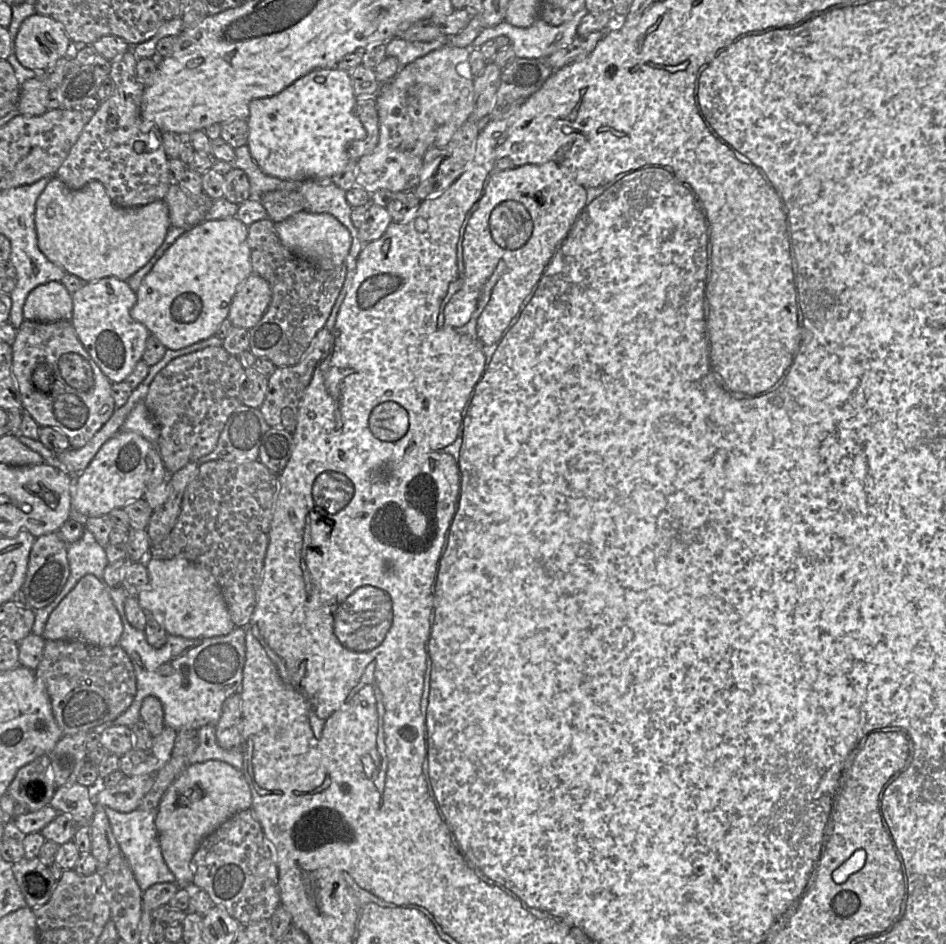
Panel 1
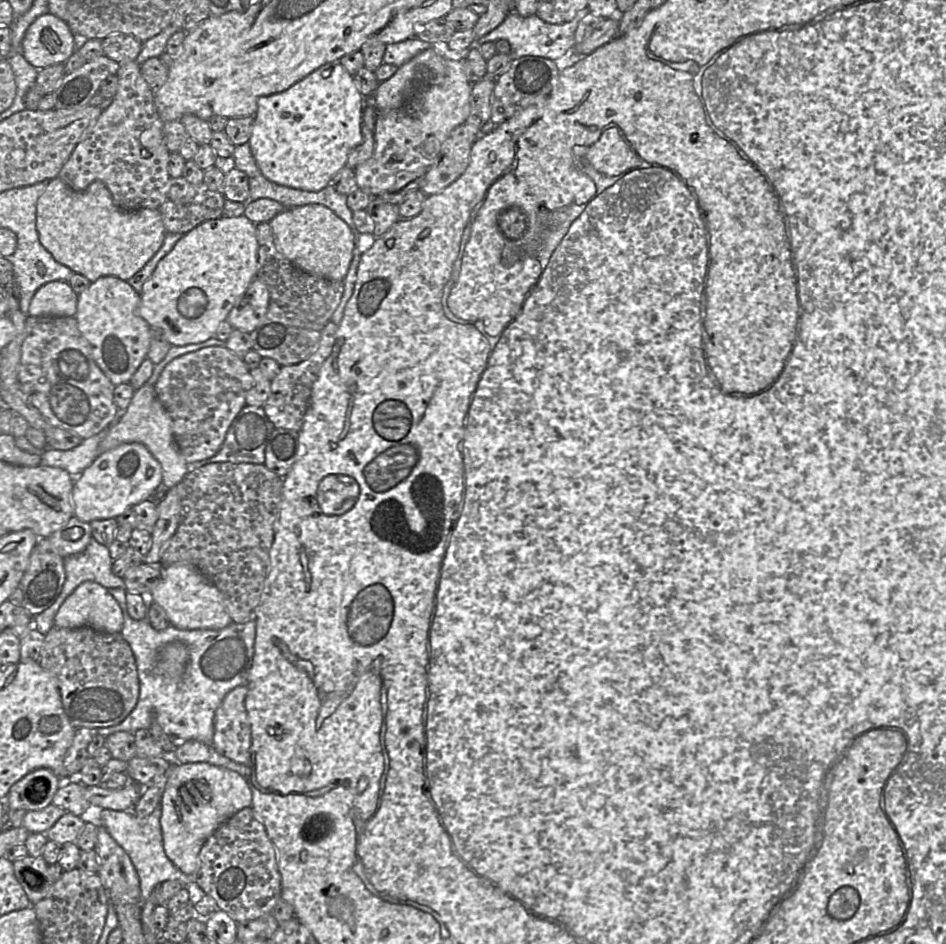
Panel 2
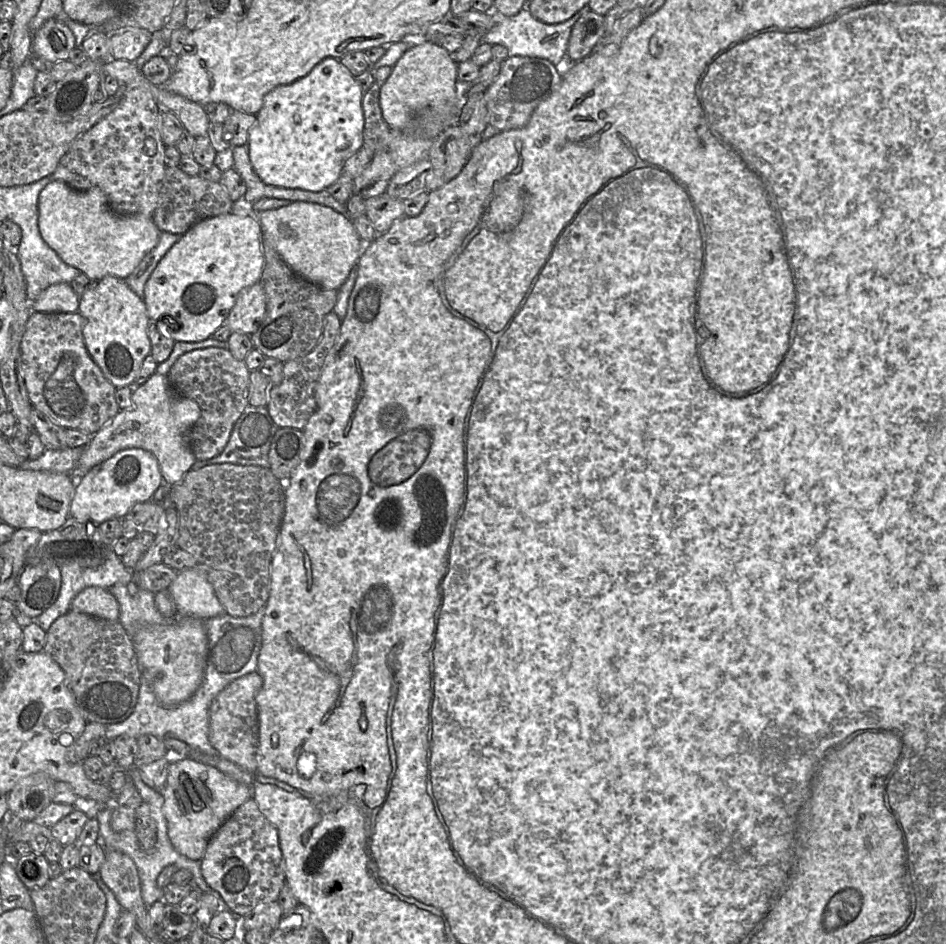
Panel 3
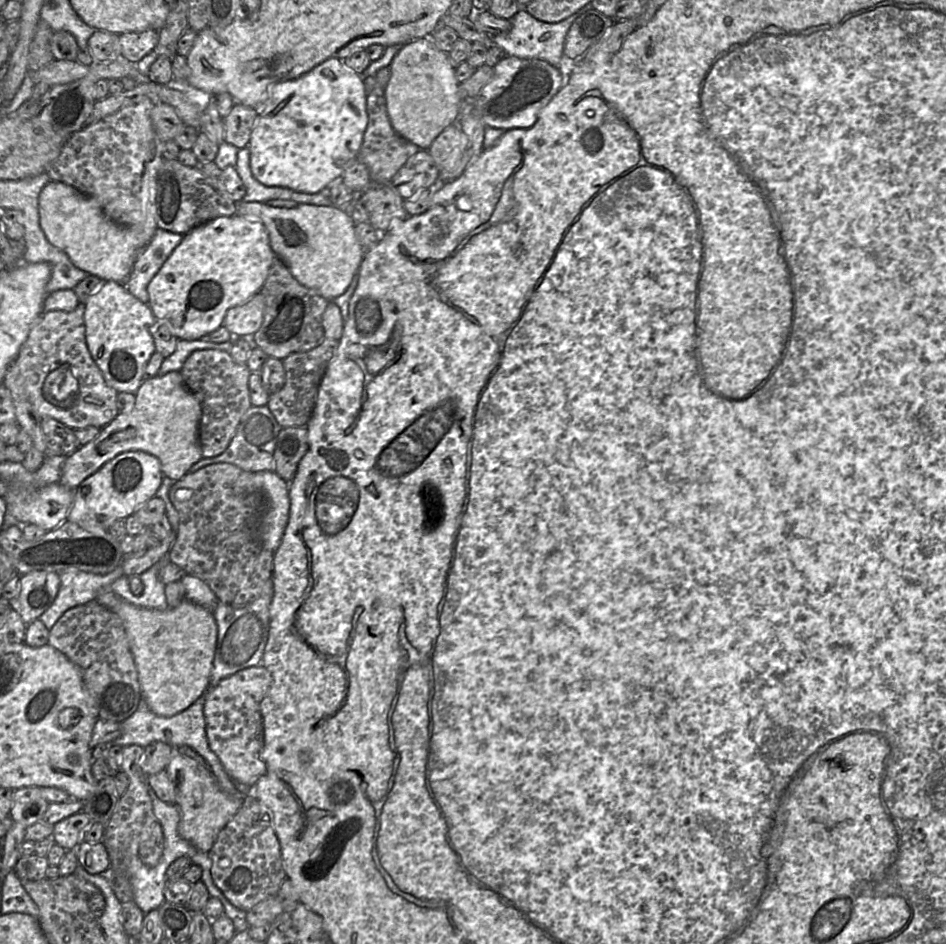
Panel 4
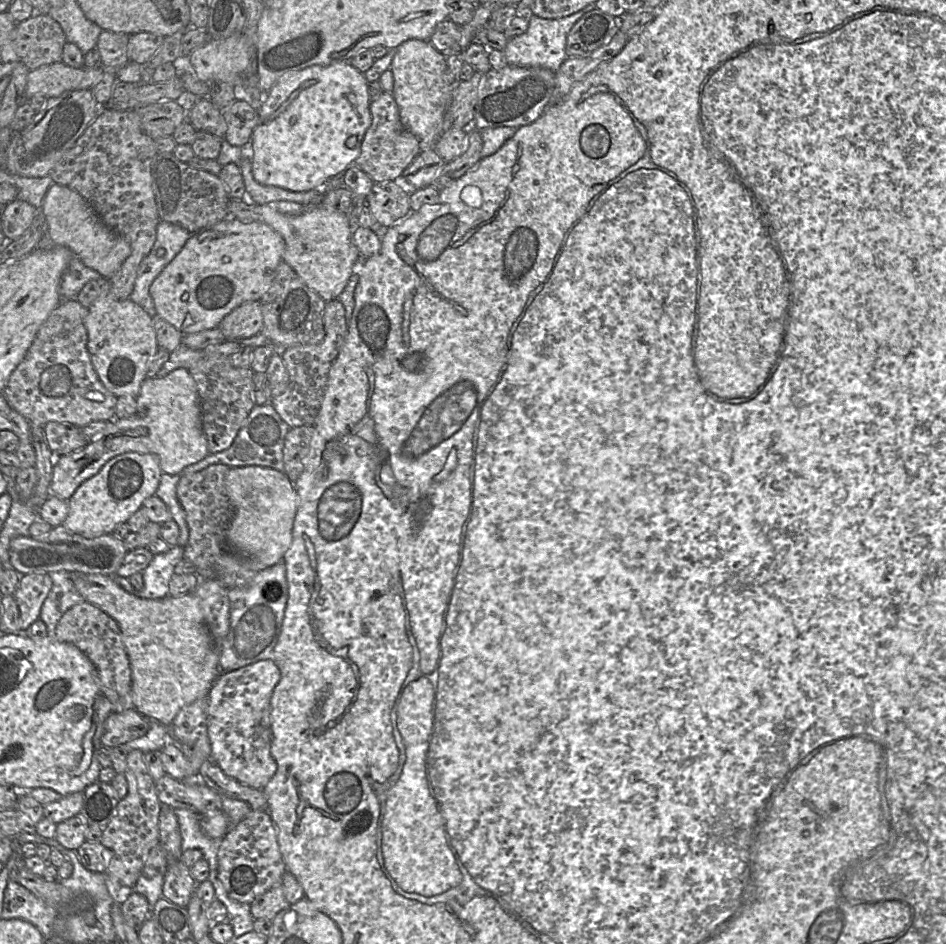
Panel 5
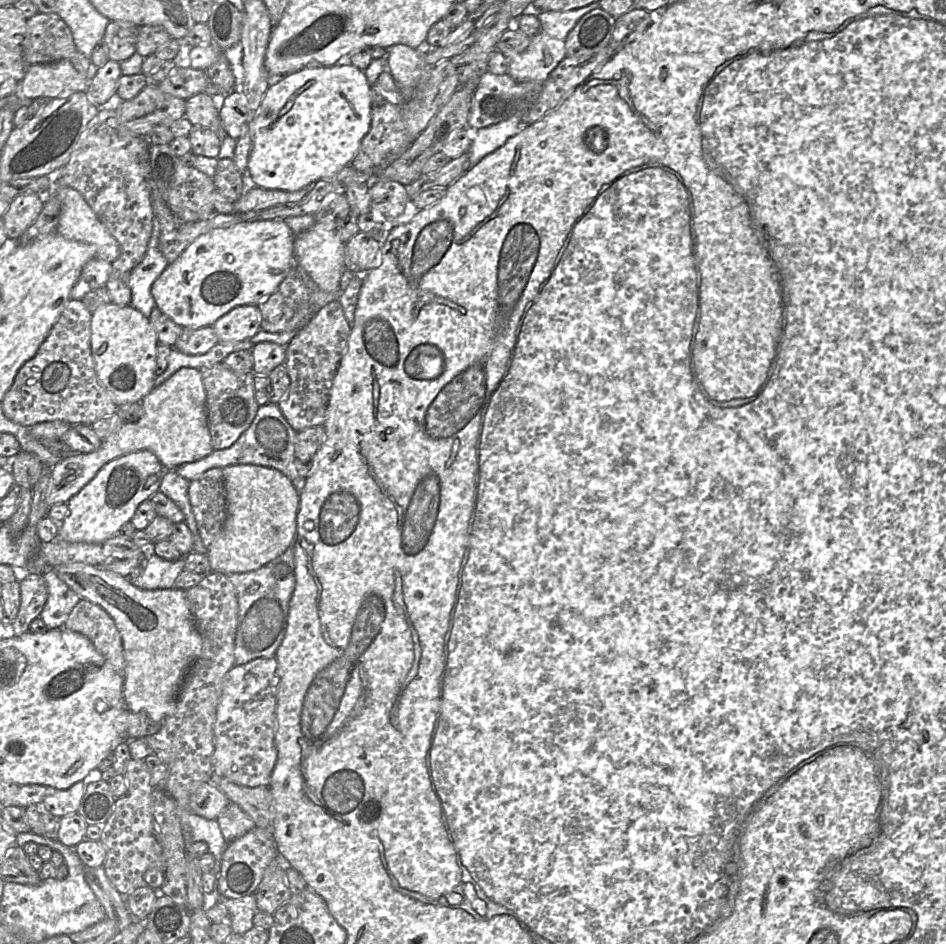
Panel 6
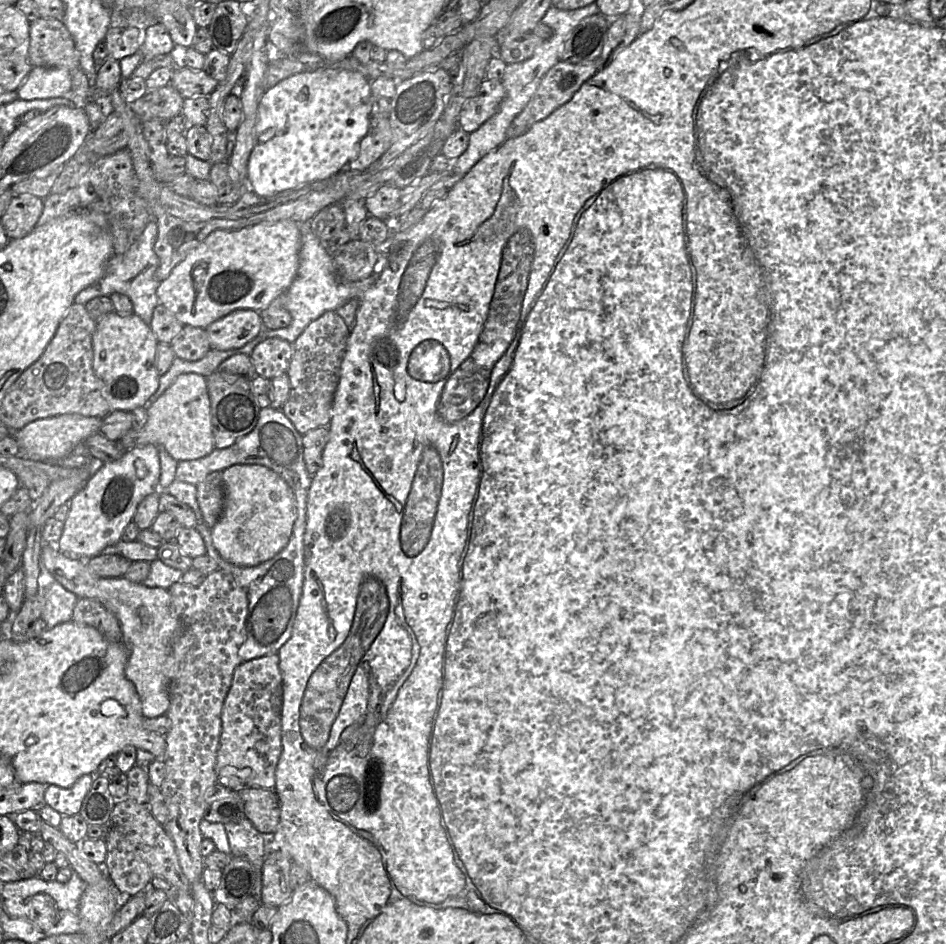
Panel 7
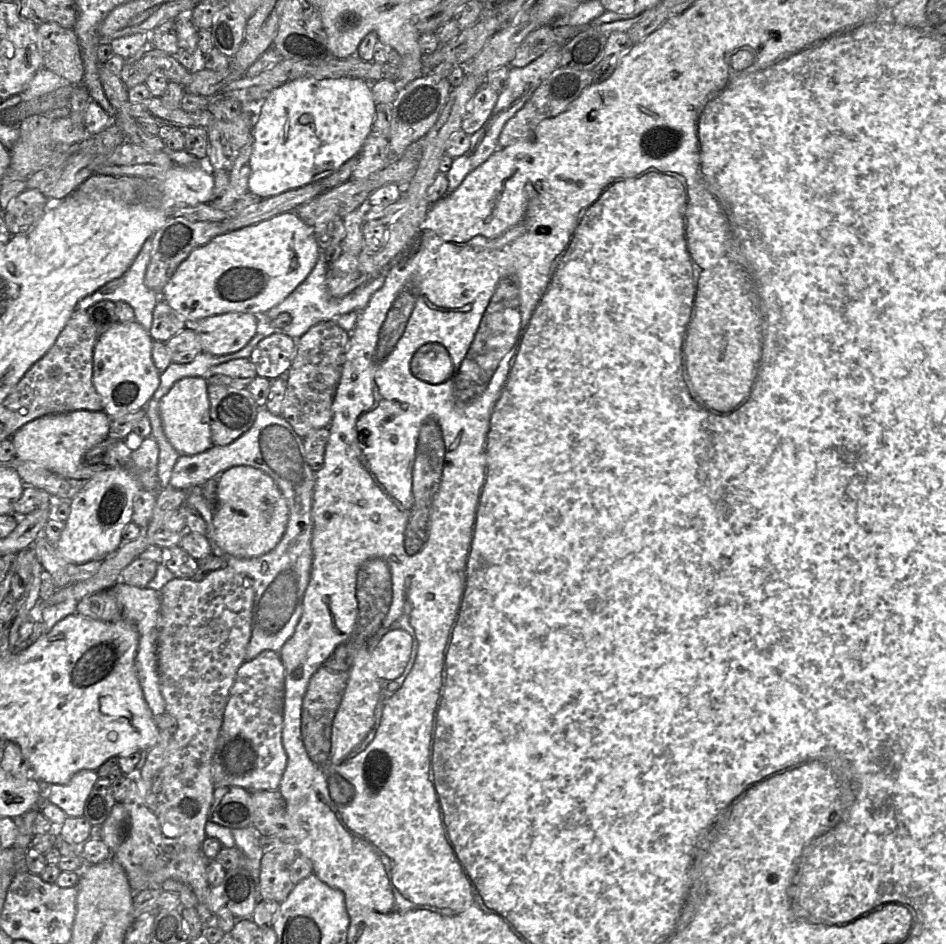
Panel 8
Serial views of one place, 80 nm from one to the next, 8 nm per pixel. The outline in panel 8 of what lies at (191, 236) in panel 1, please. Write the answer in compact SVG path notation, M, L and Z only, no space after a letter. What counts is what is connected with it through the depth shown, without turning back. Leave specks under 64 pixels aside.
M287 211L257 224L220 234L195 248L178 266L160 293L187 323L229 312L262 315L287 297L312 271L320 254L313 229L294 211Z

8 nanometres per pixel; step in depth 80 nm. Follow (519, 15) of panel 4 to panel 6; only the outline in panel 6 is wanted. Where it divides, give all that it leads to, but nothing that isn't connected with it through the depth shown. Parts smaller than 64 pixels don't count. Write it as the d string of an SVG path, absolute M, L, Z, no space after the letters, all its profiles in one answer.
M598 2L570 11L545 11L536 13L541 24L538 34L530 37L527 49L517 56L508 59L508 75L519 82L536 81L543 83L549 74L566 57L565 41L570 30L586 13L599 7Z

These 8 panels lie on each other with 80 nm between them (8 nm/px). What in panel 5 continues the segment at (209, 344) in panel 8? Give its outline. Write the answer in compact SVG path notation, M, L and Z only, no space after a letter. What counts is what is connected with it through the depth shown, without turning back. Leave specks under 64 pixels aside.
M250 301L232 309L219 323L218 328L226 340L240 340L261 332L263 314L260 301Z

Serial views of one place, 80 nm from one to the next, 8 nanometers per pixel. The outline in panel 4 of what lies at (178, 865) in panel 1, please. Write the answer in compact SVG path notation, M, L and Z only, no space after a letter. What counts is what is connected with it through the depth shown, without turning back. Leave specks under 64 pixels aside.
M174 752L165 771L176 788L175 805L180 813L178 834L197 850L208 853L218 834L237 813L244 799L233 798L224 793L209 767L200 766L178 752Z

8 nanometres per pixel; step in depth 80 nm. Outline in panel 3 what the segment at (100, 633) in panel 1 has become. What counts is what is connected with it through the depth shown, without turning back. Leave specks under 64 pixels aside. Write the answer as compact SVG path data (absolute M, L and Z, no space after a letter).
M87 587L72 600L70 610L85 613L108 621L118 621L119 604L108 590L101 587Z

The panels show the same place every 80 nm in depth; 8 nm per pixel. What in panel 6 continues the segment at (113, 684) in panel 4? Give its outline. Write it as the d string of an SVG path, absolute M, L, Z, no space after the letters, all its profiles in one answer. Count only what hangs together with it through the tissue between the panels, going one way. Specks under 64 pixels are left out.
M81 599L62 627L87 637L112 668L125 677L122 638L113 619L104 609Z

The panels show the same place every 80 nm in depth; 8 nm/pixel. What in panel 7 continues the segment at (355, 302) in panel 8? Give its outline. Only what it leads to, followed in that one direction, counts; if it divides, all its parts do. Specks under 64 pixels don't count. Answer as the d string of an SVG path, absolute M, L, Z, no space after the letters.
M309 222L298 223L298 224L301 235L299 266L292 284L285 292L285 305L284 305L284 308L290 313L292 321L290 325L285 328L276 330L265 329L264 332L262 332L262 322L261 322L261 331L260 334L258 334L258 336L261 336L262 340L271 337L278 337L280 339L293 343L312 321L314 321L327 311L336 311L338 308L346 304L351 299L360 300L363 297L364 293L370 287L372 287L378 280L379 270L377 268L376 272L373 272L369 277L363 280L348 282L348 283L342 282L336 275L336 268L334 266L333 257L326 251L326 249L321 244L320 240L315 236L315 234L311 230Z

